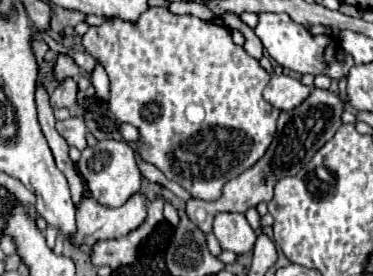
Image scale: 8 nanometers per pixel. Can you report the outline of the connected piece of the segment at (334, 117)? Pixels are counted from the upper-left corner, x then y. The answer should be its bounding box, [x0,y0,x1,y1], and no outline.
[186,88,346,234]

